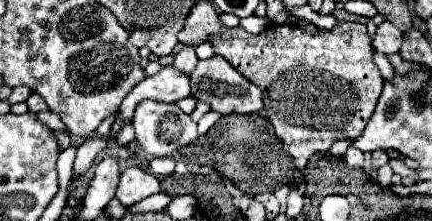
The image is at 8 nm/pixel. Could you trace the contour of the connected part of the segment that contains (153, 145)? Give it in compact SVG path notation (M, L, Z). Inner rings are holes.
M144 100L136 106L132 124L136 128L136 140L142 146L144 152L150 156L170 156L178 152L182 146L194 142L198 138L196 122L184 114L176 104L166 104L166 102L154 102L154 100Z

